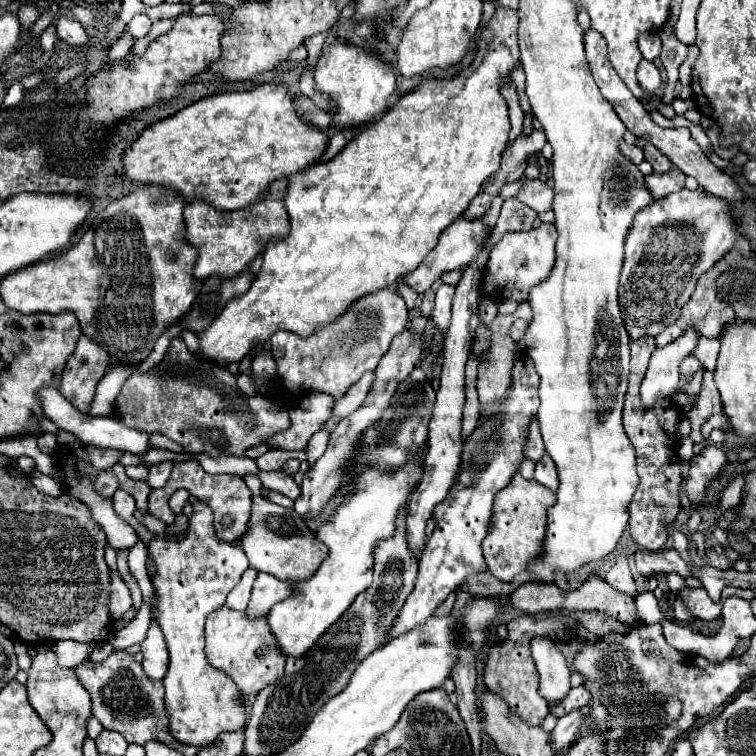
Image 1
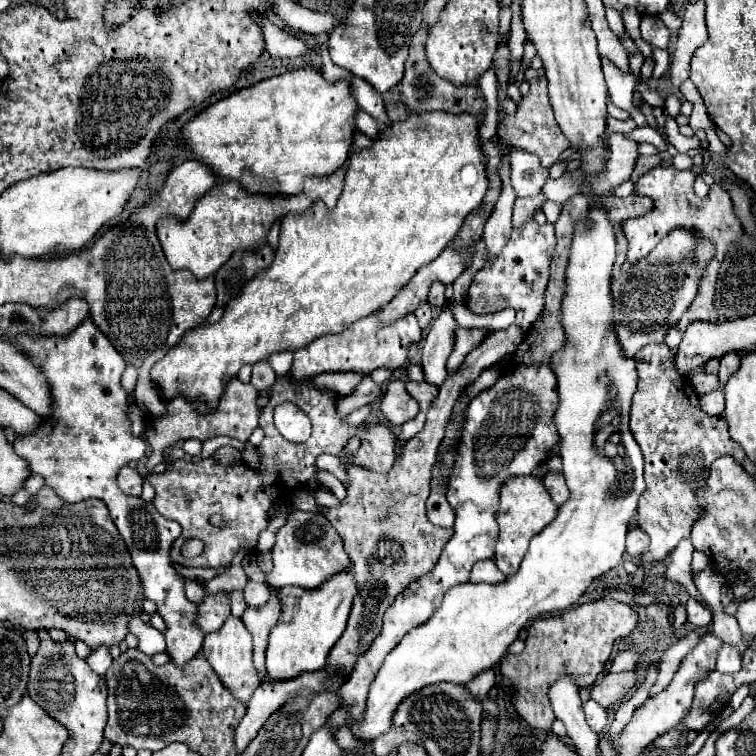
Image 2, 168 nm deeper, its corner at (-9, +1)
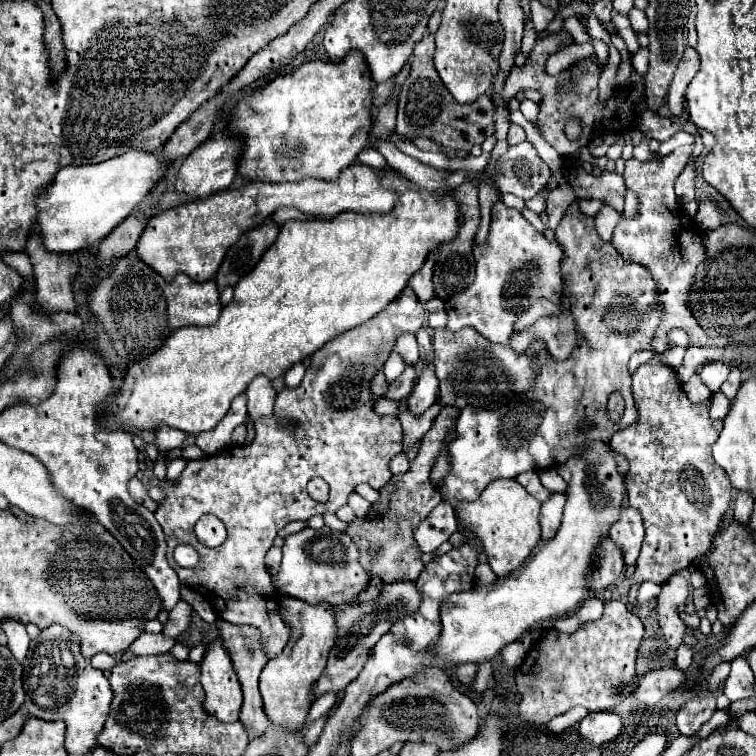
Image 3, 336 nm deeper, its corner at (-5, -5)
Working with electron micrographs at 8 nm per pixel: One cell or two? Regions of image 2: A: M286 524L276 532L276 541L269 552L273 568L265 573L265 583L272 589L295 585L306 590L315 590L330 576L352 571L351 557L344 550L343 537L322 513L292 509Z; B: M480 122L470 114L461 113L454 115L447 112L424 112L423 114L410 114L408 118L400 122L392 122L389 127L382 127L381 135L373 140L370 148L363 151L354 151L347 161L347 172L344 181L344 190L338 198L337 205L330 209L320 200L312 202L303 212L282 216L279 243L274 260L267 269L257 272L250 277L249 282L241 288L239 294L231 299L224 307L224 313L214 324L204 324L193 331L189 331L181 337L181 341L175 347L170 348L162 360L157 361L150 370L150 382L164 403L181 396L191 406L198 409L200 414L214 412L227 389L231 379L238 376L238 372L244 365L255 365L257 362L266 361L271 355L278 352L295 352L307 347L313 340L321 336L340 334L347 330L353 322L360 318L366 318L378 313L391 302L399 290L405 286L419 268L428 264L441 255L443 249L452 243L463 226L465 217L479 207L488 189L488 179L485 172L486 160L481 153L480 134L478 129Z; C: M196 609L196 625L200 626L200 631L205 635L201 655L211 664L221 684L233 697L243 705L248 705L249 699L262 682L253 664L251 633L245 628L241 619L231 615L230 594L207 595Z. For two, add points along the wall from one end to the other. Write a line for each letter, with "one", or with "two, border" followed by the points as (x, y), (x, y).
A: one
B: one
C: two, border (230, 615), (215, 631), (205, 635)

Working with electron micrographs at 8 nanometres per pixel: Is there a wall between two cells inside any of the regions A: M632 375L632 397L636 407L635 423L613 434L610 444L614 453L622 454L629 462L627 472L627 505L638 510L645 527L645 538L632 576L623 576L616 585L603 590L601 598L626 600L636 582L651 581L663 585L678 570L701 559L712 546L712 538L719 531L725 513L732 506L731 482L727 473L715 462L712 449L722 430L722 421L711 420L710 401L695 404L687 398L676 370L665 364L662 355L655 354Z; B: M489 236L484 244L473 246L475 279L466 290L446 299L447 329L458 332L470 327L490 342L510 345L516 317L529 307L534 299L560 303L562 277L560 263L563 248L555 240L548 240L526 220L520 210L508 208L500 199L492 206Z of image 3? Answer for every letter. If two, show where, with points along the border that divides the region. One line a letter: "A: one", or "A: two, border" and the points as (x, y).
A: one
B: one

